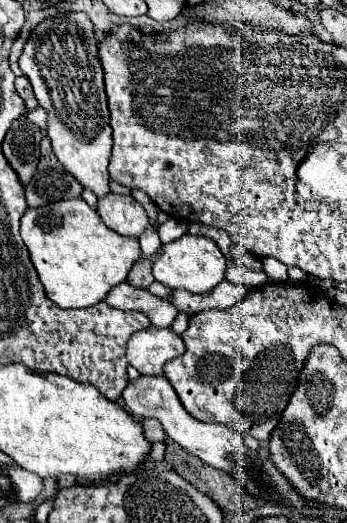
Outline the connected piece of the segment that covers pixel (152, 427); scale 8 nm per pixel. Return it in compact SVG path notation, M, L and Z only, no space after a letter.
M146 418L146 420L142 420L142 424L144 424L144 434L146 434L148 440L162 442L162 444L168 442L168 436L166 436L166 432L164 432L164 428L162 428L162 424L158 420Z

